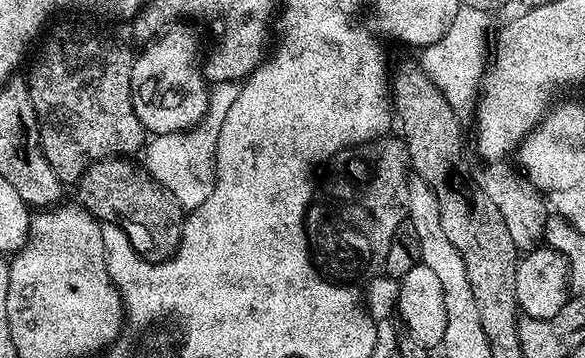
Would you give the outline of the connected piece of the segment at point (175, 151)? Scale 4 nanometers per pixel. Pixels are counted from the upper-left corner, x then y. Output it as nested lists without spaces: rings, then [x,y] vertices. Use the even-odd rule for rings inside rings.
[[[221,82],[212,85],[207,99],[207,111],[195,126],[188,130],[173,131],[172,134],[156,134],[144,145],[141,151],[141,165],[184,211],[195,210],[205,200],[209,200],[209,192],[215,187],[215,149],[217,136],[221,132],[221,124],[225,124],[225,112],[233,108],[233,100],[237,100],[240,83]]]

